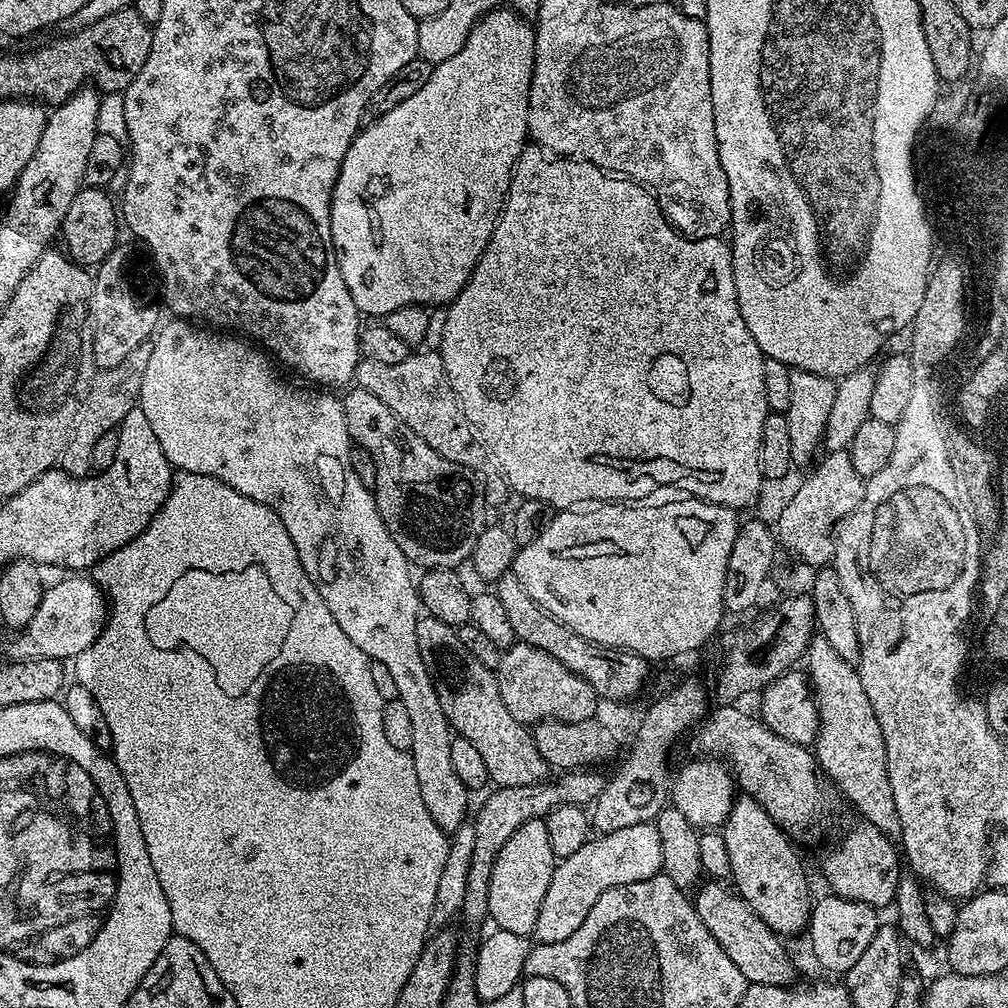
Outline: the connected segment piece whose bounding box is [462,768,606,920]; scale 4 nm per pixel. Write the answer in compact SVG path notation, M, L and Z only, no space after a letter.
M569 769L563 771L556 780L540 781L532 783L530 786L510 786L493 789L481 804L477 814L475 811L472 823L474 824L474 849L471 855L469 875L466 878L466 896L462 909L463 919L480 920L485 919L488 911L488 899L490 898L490 875L493 873L494 862L497 861L498 854L501 853L507 839L514 834L520 825L527 820L545 819L551 811L562 805L585 807L595 803L604 789L606 781L605 775L601 775L597 769Z

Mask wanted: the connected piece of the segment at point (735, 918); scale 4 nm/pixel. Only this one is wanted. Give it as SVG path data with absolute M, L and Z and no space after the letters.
M704 882L695 889L694 903L698 918L702 918L706 930L710 930L718 946L722 946L726 954L730 954L730 962L734 962L734 966L742 970L742 978L749 985L769 984L782 987L791 985L796 980L796 968L780 941L783 939L772 932L770 926L766 926L766 922L758 918L758 914L754 914L752 907L740 897L739 892L724 882Z

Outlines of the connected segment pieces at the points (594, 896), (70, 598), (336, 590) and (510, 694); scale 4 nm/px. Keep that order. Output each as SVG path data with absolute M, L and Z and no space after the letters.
M655 823L639 824L638 826L622 826L622 830L614 830L589 838L580 850L557 863L554 874L550 878L550 890L546 890L546 898L542 898L542 906L538 910L535 939L541 944L566 942L582 922L586 922L586 914L594 907L594 902L606 894L606 890L614 890L630 882L642 882L661 875L664 866L662 854L662 838L658 834Z
M68 574L65 580L45 587L44 597L35 611L31 623L12 644L12 660L37 660L50 658L61 662L81 656L100 636L100 631L108 621L110 607L103 590L88 574Z
M172 318L169 321L169 324L161 330L160 337L158 337L158 332L152 344L150 362L146 362L146 374L142 374L142 390L140 391L138 405L146 418L146 422L150 422L150 430L154 430L154 438L158 438L158 446L166 454L168 461L172 463L173 469L212 476L216 480L221 480L226 486L238 490L238 494L250 498L255 504L265 504L267 508L278 514L282 526L286 526L286 534L290 534L290 542L294 542L294 546L298 550L298 558L302 562L310 582L314 582L322 602L326 602L330 614L334 614L334 622L338 622L338 626L342 626L346 638L350 638L350 642L354 642L354 646L358 646L358 650L367 654L369 661L382 662L382 666L386 666L386 670L390 670L390 674L393 675L394 686L398 686L396 699L402 702L402 706L406 706L406 712L410 714L410 726L413 727L414 742L410 749L410 755L414 762L414 774L418 774L418 790L422 790L422 802L426 802L426 810L430 810L430 818L434 818L434 822L445 834L455 832L461 824L469 819L468 796L470 796L470 790L464 785L462 778L458 778L458 773L454 770L450 759L450 746L454 733L451 726L448 725L446 714L442 714L442 702L438 702L438 690L434 690L430 670L426 670L426 662L422 662L422 654L418 654L416 623L420 621L422 615L418 584L414 576L412 580L411 574L408 573L410 562L402 554L402 550L398 550L398 542L394 542L390 530L386 530L386 522L382 522L382 514L376 508L375 495L369 488L362 486L362 482L358 482L358 474L354 474L354 466L350 466L350 454L354 447L354 441L352 435L348 433L343 403L337 397L335 400L332 397L335 395L331 391L313 390L311 387L308 387L309 389L295 388L294 385L280 380L279 374L272 369L273 361L259 347L249 343L247 339L237 338L232 334L221 334L219 331L197 326L183 318Z
M519 642L511 644L503 649L500 664L494 671L506 710L526 726L535 726L541 720L586 722L597 715L598 697L590 682L574 674L574 670L566 670L566 666L562 666L558 658L546 654L546 650Z

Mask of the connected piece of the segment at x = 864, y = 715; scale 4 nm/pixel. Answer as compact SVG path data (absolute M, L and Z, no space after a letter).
M819 634L813 635L812 645L806 653L806 675L816 697L816 705L820 714L820 733L814 741L816 763L820 765L825 777L856 807L861 821L874 825L887 840L896 842L901 839L898 822L898 806L894 806L894 790L890 790L890 774L886 766L886 742L882 738L882 726L878 726L878 717L874 715L874 706L870 706L870 698L866 698L866 689L862 687L859 671L846 658L841 658L834 646L826 642Z

